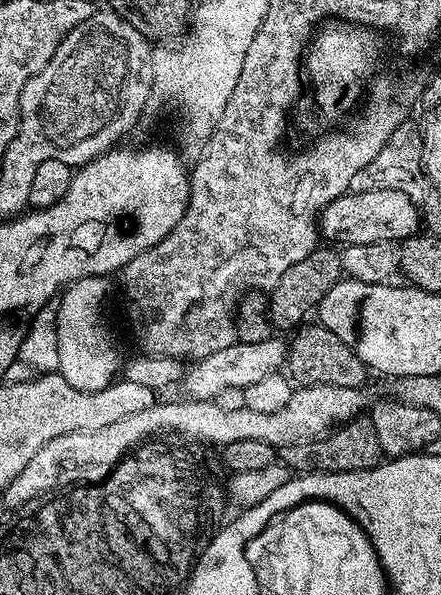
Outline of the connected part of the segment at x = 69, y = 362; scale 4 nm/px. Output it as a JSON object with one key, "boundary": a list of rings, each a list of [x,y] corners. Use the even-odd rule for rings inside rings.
{"boundary":[[[87,276],[81,280],[73,280],[63,289],[62,295],[59,297],[60,304],[55,305],[58,371],[62,378],[66,378],[66,382],[70,382],[70,386],[83,392],[100,392],[109,387],[117,379],[122,368],[120,352],[116,349],[116,344],[112,341],[112,336],[108,333],[103,318],[100,317],[104,312],[104,303],[108,300],[108,283],[110,280],[106,276]]]}

